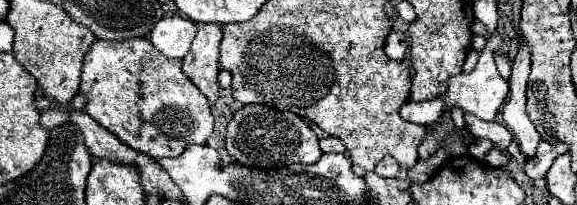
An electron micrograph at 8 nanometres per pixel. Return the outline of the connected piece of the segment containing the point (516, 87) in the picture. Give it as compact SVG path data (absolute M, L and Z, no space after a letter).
M519 48L517 56L513 58L513 72L509 78L509 96L503 104L503 120L505 128L513 134L513 140L519 144L527 158L535 158L537 144L541 142L539 132L535 130L527 110L525 110L525 88L529 76L529 50Z

